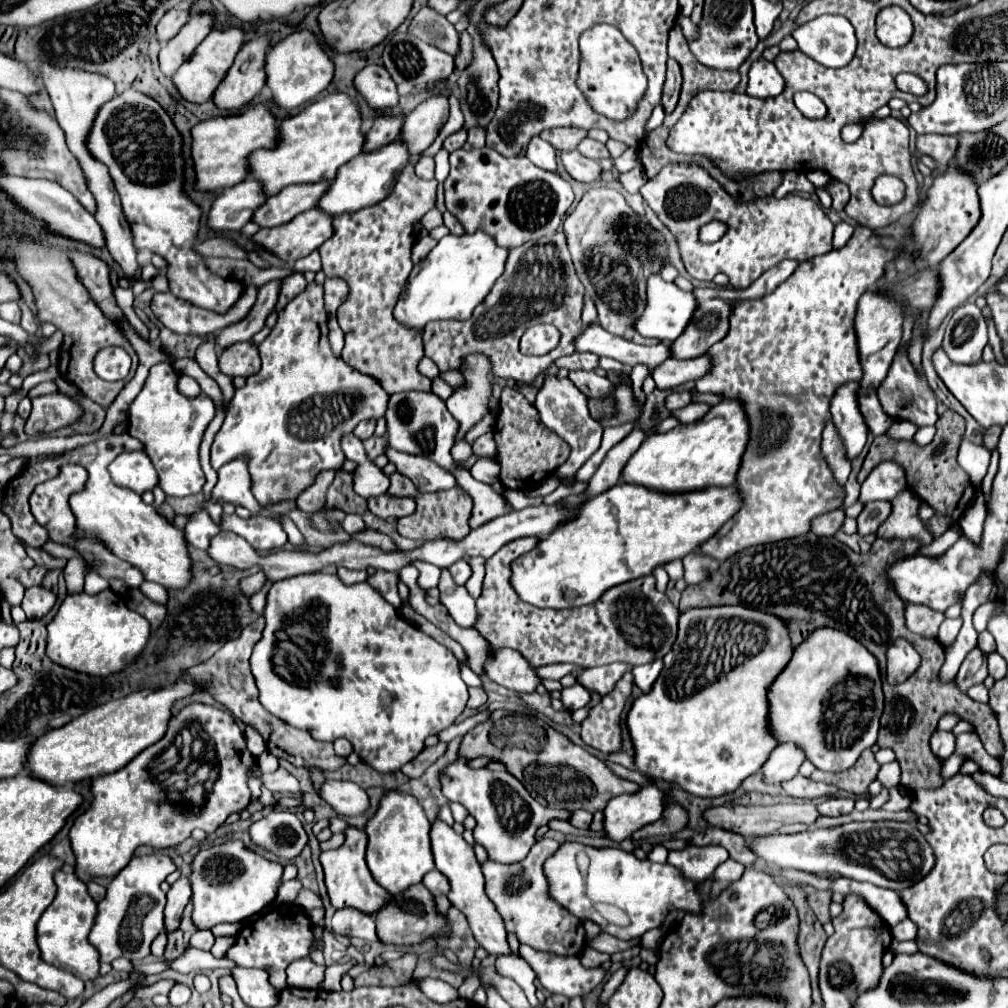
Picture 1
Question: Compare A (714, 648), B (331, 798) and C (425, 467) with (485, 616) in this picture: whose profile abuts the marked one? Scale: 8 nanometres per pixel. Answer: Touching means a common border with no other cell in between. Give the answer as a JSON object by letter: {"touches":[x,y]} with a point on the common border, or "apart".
{"A":{"touches":[676,636]},"B":"apart","C":"apart"}

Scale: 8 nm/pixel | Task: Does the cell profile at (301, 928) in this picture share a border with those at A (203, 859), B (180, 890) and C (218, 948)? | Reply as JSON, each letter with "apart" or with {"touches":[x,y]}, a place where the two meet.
{"A":{"touches":[259,913]},"B":"apart","C":{"touches":[230,947]}}

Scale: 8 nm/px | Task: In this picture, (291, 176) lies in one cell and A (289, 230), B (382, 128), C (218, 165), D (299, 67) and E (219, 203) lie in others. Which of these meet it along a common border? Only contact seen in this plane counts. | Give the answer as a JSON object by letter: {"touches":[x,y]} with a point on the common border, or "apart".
{"A":"apart","B":{"touches":[362,143]},"C":{"touches":[261,147]},"D":{"touches":[307,103]},"E":{"touches":[260,185]}}

